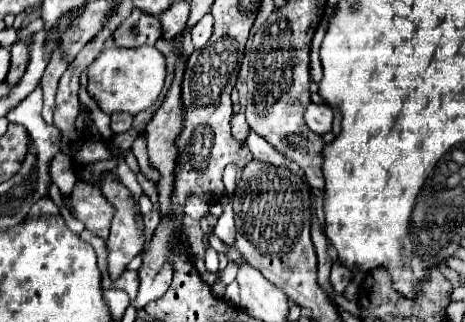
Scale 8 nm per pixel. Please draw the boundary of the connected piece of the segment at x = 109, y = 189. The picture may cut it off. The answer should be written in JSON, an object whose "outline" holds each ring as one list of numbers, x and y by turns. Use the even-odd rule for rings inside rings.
{"outline":[[102,171,100,175,92,175,90,185,96,185,100,187,102,195,106,197,106,201,114,207,114,219,112,219,112,227,110,227,110,237,108,237,108,247,110,247,110,253,108,253,108,271,110,271,110,277,120,277,126,269,126,263,130,263,136,255,140,255,146,247,146,235,144,235,144,229,138,227,138,221,136,221,136,201,132,197,132,193,118,181,118,177,112,173,112,171]]}

